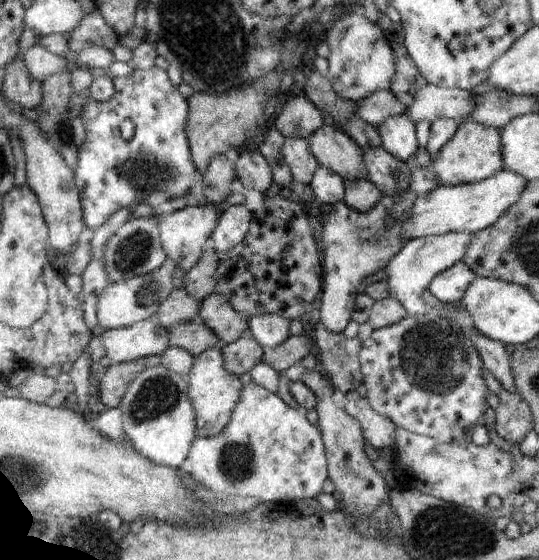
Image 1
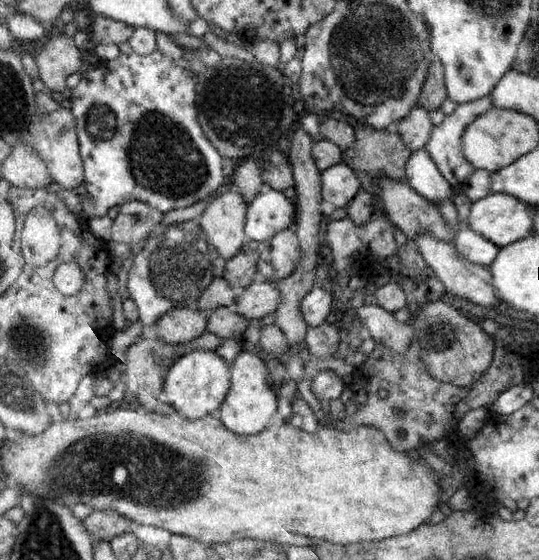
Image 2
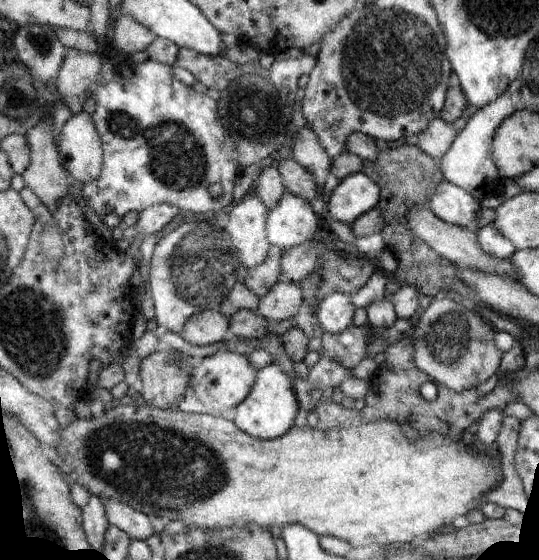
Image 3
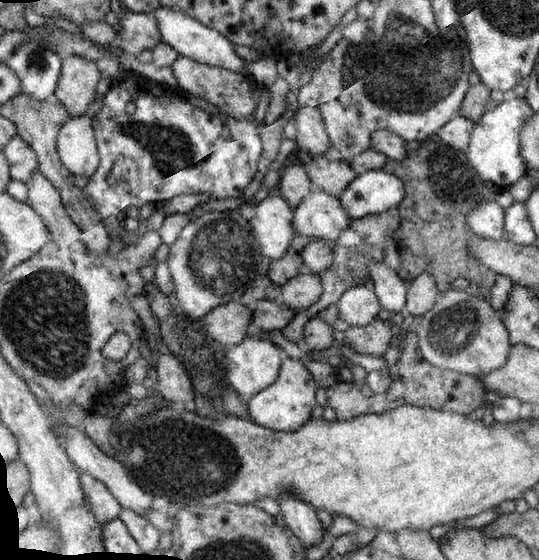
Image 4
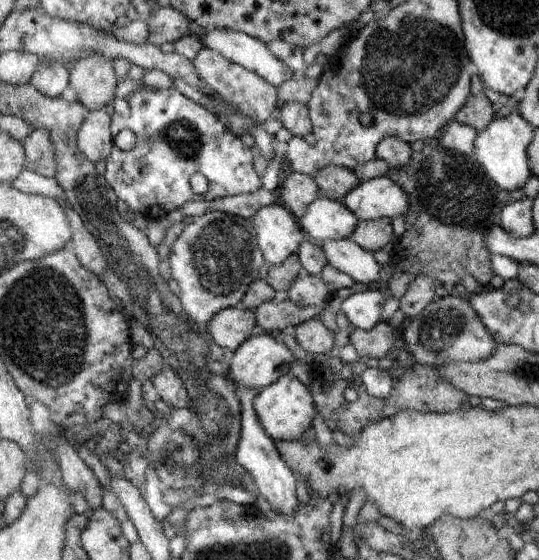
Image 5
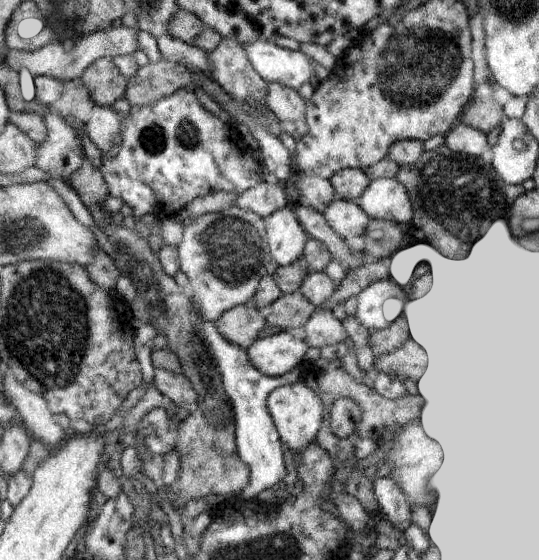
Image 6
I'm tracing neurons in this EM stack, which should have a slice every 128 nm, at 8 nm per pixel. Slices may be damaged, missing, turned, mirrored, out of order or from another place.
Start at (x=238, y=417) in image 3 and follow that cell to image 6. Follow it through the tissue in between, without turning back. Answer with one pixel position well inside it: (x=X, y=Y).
(x=299, y=414)

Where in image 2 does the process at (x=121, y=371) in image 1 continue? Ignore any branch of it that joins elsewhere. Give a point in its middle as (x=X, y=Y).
(x=148, y=363)

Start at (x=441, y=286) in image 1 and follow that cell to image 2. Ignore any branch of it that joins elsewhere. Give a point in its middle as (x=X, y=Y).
(x=477, y=250)

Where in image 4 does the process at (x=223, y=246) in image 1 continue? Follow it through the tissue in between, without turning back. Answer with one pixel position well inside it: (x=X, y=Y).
(x=320, y=216)

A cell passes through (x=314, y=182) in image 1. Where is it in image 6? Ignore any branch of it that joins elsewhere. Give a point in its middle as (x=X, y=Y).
(x=387, y=200)

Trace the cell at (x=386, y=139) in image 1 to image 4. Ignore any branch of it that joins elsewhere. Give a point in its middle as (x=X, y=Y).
(x=488, y=220)

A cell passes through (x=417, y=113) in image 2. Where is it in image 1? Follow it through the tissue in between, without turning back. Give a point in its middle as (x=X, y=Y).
(x=376, y=110)

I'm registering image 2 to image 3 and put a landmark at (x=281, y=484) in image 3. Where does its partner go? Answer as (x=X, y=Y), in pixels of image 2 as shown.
(x=274, y=477)

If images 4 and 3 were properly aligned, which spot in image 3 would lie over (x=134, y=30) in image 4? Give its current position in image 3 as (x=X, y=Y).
(x=144, y=25)

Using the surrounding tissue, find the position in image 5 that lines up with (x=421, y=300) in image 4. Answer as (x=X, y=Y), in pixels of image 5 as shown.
(x=411, y=305)

